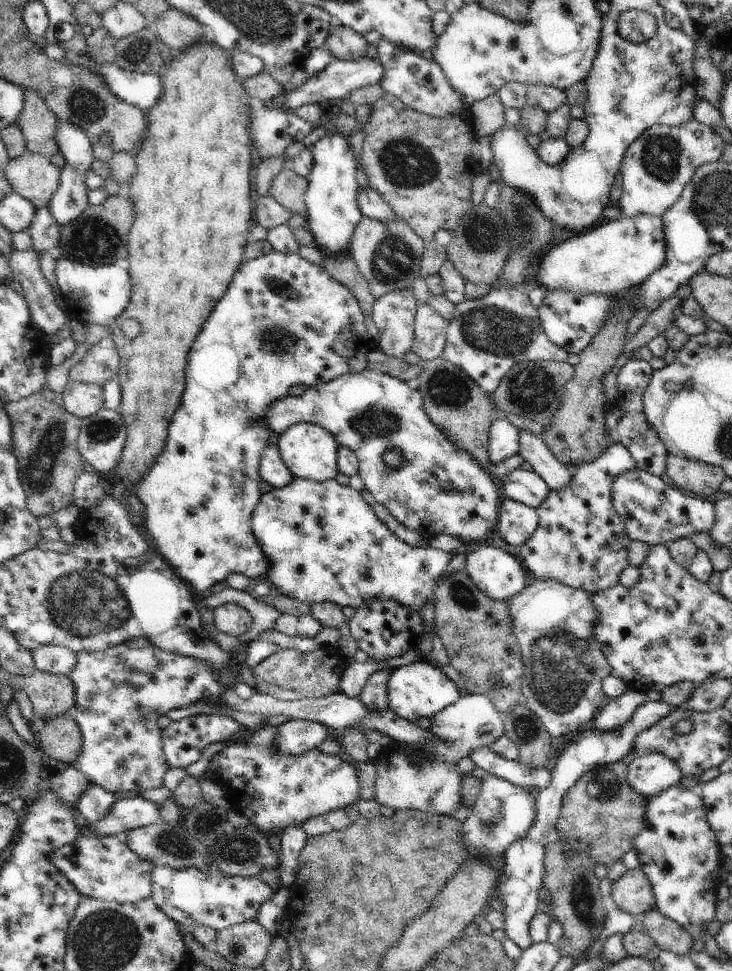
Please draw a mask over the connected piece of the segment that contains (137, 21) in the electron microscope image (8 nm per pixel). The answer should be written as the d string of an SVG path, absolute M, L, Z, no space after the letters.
M118 1L101 14L101 26L106 29L115 39L121 39L137 32L147 26L147 20L138 12L136 5Z

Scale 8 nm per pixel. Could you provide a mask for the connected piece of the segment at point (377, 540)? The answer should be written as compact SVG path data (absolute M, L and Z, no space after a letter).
M293 477L293 479L285 486L274 487L269 492L261 495L260 500L256 503L252 511L250 522L251 529L259 542L265 556L272 562L272 569L268 569L265 577L282 593L290 598L298 599L300 602L323 603L330 601L338 606L346 608L352 606L358 608L363 602L369 598L380 597L381 599L390 599L396 601L399 605L407 606L409 609L420 611L422 606L432 598L433 592L436 590L436 582L439 576L446 569L448 562L452 558L450 553L444 552L433 547L415 547L410 546L407 542L400 540L377 516L373 506L368 505L360 491L353 489L349 484L340 484L336 479L330 479L324 482L316 482L312 479L301 479Z

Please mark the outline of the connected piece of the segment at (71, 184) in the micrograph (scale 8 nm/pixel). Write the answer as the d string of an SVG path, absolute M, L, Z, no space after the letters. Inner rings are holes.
M69 120L59 121L55 141L59 151L65 156L65 165L61 169L59 185L54 196L50 199L49 207L52 216L63 227L65 224L76 220L90 205L86 197L89 188L86 186L85 178L91 168L92 161L95 159L92 154L93 144L89 136L78 125L74 125Z

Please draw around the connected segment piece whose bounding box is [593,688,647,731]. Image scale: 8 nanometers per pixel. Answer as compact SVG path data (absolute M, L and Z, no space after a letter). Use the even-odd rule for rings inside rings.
M627 688L626 692L615 699L607 699L594 719L593 727L603 731L613 731L624 726L634 711L647 700L647 693Z

